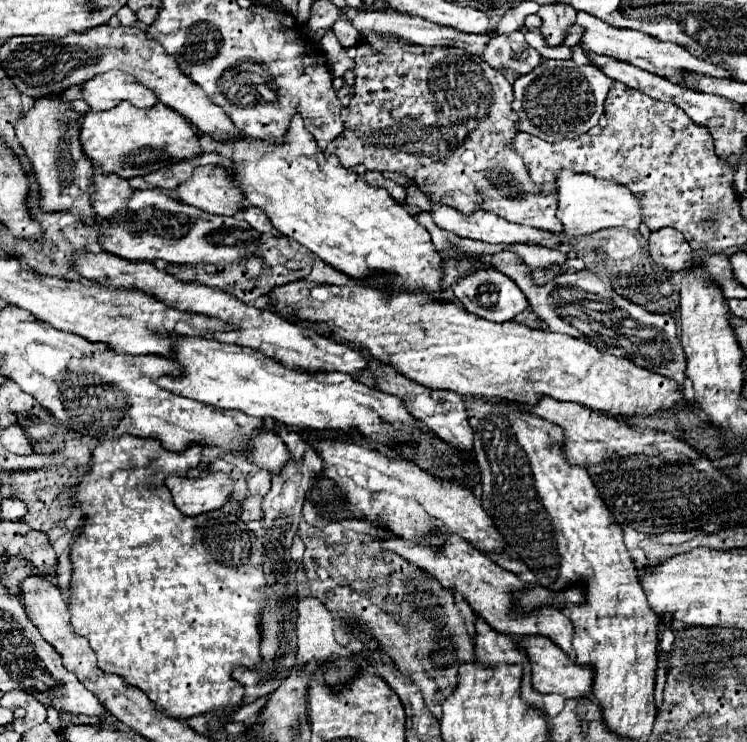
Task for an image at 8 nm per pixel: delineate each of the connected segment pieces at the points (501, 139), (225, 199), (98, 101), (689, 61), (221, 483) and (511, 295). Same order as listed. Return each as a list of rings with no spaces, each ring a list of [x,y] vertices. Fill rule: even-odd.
[[[389,40],[383,50],[373,50],[369,42],[357,44],[355,56],[355,94],[341,112],[345,124],[343,138],[335,138],[325,148],[337,154],[345,168],[363,164],[367,170],[393,170],[415,180],[433,200],[445,202],[463,214],[477,208],[491,212],[491,202],[533,196],[533,182],[525,174],[521,156],[509,150],[509,138],[517,134],[513,118],[513,88],[503,74],[485,66],[479,56],[455,46],[419,46],[405,40]]]
[[[223,166],[195,168],[195,174],[173,190],[173,198],[209,214],[233,216],[243,208],[243,198]]]
[[[117,70],[97,74],[83,82],[81,98],[91,110],[109,110],[121,100],[127,100],[137,108],[151,108],[157,104],[157,96],[149,88],[141,86],[133,76]]]
[[[579,12],[577,14],[577,22],[581,28],[583,28],[583,36],[579,40],[579,46],[583,46],[585,50],[589,52],[595,52],[595,54],[605,54],[605,56],[611,56],[615,60],[621,60],[621,62],[629,62],[633,66],[639,66],[647,72],[653,72],[657,76],[663,76],[663,78],[669,78],[671,82],[677,82],[681,84],[681,78],[679,78],[679,70],[689,70],[689,72],[699,72],[699,74],[709,74],[709,76],[715,76],[715,78],[727,78],[729,74],[725,70],[721,70],[719,66],[713,66],[705,60],[699,60],[695,58],[693,54],[689,54],[685,48],[673,44],[673,42],[657,42],[653,36],[649,34],[641,34],[637,30],[629,30],[629,28],[615,28],[615,26],[609,26],[607,22],[587,14],[587,12]]]
[[[211,472],[199,478],[171,474],[165,480],[165,486],[171,490],[175,506],[187,516],[217,510],[231,496],[231,480],[223,472]]]
[[[481,270],[481,274],[473,274],[473,278],[461,278],[461,282],[453,286],[453,294],[465,306],[467,312],[491,322],[513,320],[519,312],[527,308],[525,294],[517,288],[517,284],[509,276],[497,270]]]

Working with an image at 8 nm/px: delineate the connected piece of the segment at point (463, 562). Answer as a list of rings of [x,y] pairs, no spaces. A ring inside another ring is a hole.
[[[381,530],[383,536],[379,544],[383,550],[391,550],[415,564],[429,576],[433,576],[443,588],[451,592],[459,592],[471,610],[481,616],[491,628],[509,636],[531,636],[541,634],[551,638],[565,654],[573,652],[573,624],[563,610],[541,610],[541,614],[533,614],[533,618],[509,618],[505,610],[509,610],[509,590],[517,590],[517,586],[525,586],[513,572],[503,570],[495,562],[491,562],[483,552],[479,552],[473,544],[463,540],[457,534],[433,534],[435,538],[443,538],[441,546],[433,546],[427,540],[405,540],[395,536],[391,530]]]

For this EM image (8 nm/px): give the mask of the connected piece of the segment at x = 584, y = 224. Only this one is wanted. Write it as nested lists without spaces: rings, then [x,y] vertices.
[[[561,172],[557,176],[557,198],[559,198],[559,210],[557,218],[565,226],[565,232],[569,236],[589,234],[601,228],[609,226],[625,226],[637,230],[643,222],[641,218],[641,206],[637,194],[629,192],[625,186],[615,182],[601,182],[589,174],[573,174],[573,172]]]

